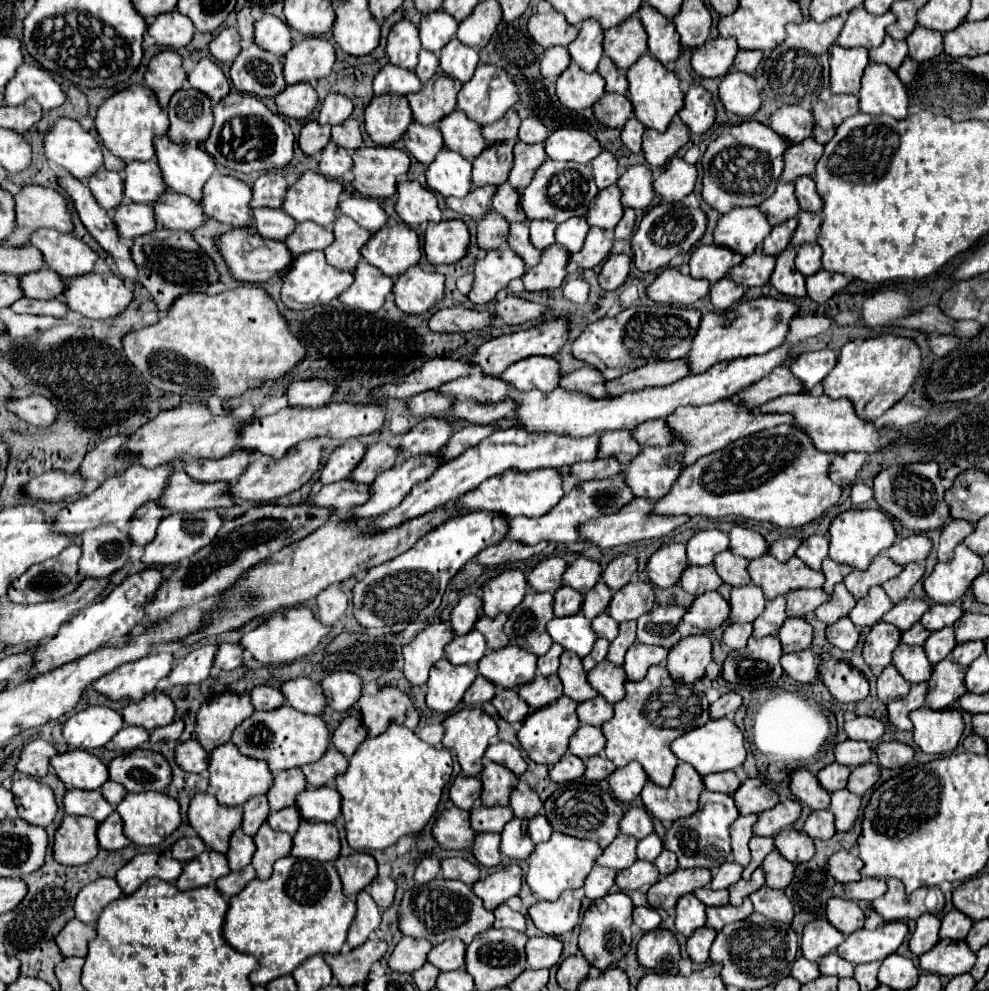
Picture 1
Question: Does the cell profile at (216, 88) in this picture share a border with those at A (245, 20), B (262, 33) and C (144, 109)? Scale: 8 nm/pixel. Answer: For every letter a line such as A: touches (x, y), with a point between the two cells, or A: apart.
A: apart
B: apart
C: apart

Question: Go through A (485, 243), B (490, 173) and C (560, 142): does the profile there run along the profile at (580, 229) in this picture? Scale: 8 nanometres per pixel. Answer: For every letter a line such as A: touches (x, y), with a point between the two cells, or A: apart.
A: apart
B: apart
C: apart

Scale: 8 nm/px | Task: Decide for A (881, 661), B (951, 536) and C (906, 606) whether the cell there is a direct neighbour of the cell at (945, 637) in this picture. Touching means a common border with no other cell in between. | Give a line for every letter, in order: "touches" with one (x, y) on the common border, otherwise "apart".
A: apart
B: apart
C: apart

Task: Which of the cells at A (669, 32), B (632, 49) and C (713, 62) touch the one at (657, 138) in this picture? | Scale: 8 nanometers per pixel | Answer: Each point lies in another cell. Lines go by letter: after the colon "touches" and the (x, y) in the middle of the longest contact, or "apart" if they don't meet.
A: apart
B: apart
C: apart

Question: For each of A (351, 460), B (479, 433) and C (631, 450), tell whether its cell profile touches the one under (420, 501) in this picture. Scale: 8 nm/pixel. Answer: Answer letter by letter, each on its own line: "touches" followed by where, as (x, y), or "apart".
A: apart
B: touches (470, 446)
C: touches (599, 444)

